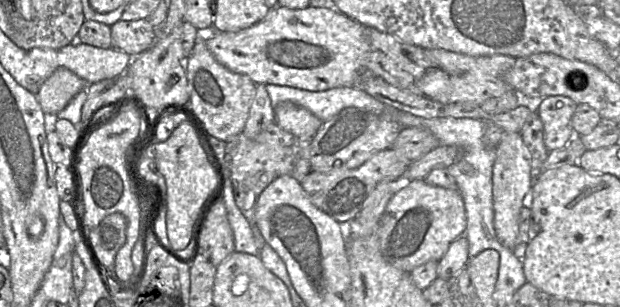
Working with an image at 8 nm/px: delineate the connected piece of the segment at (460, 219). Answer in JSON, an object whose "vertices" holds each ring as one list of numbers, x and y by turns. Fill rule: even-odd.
{"vertices":[[405,179,388,202,377,226,379,249,384,259,396,268,409,272,428,261,439,261,450,244,463,236,467,217,462,195,458,190,428,184,425,179]]}

